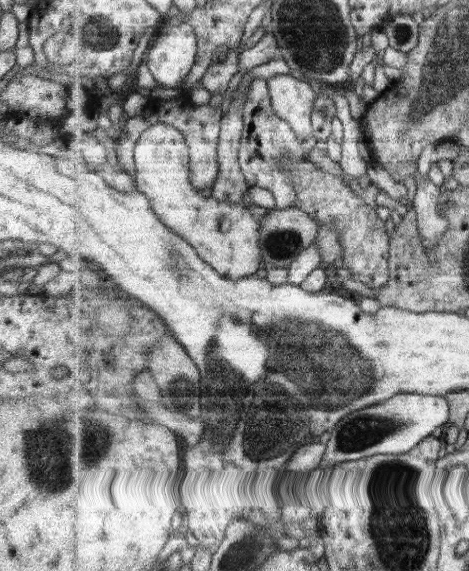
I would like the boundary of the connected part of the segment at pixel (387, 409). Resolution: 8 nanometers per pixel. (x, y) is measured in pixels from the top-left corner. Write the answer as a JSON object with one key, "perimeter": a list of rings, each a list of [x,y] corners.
{"perimeter":[[[401,393],[375,406],[354,411],[337,424],[328,442],[325,458],[332,464],[360,460],[377,454],[412,452],[440,426],[453,420],[452,404],[446,396]]]}

